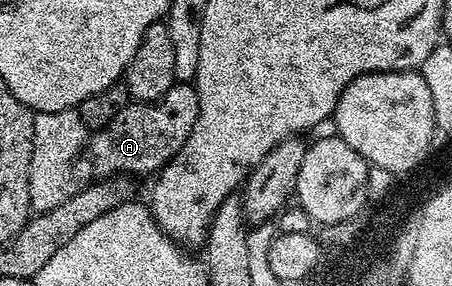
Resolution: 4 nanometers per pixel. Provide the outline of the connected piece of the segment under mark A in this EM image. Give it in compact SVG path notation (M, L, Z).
M177 82L167 90L164 99L156 103L131 102L107 126L96 129L87 144L87 156L93 159L93 168L102 177L131 176L142 178L148 172L160 173L161 169L187 142L199 118L199 94L189 82Z

